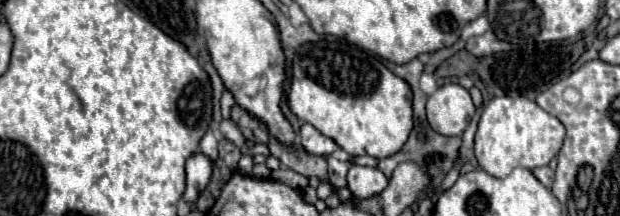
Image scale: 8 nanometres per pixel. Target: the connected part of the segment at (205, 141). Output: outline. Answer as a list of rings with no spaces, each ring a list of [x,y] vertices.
[[[209,129],[209,131],[203,135],[199,147],[201,147],[201,151],[203,151],[207,157],[211,157],[213,161],[217,159],[217,139],[215,139],[215,135],[213,135],[213,129]]]

